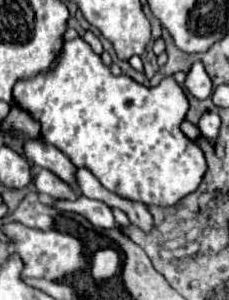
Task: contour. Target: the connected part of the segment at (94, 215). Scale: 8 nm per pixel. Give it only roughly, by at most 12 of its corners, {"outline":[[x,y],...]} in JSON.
{"outline":[[79,196],[53,208],[81,214],[97,228],[117,228],[111,208]]}

